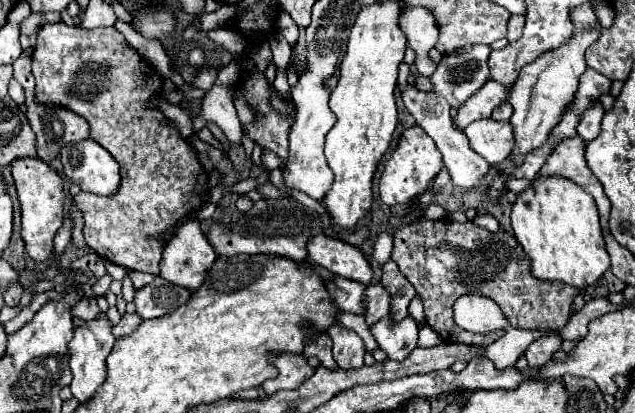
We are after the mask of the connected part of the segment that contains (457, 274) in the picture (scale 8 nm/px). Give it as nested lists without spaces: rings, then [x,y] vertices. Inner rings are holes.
[[[418,216],[410,224],[398,228],[392,234],[392,240],[394,248],[390,260],[398,264],[400,272],[416,288],[424,304],[428,326],[438,332],[442,342],[484,346],[492,344],[492,340],[498,340],[504,334],[504,330],[496,330],[492,334],[462,332],[452,318],[452,306],[464,294],[492,298],[514,328],[560,330],[570,318],[572,300],[578,290],[568,288],[568,284],[552,284],[532,278],[528,256],[524,256],[516,238],[506,230],[488,232],[478,228],[474,222],[458,224],[448,218],[430,220],[426,216]]]

